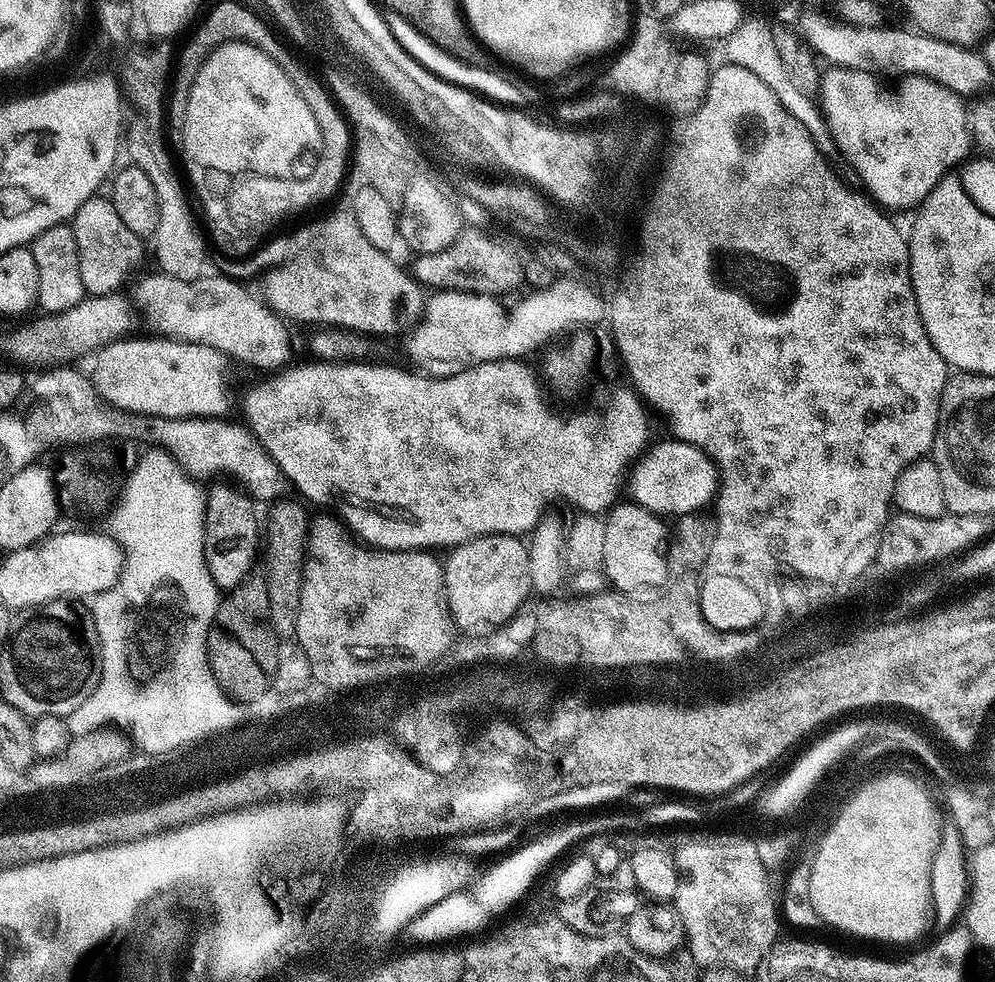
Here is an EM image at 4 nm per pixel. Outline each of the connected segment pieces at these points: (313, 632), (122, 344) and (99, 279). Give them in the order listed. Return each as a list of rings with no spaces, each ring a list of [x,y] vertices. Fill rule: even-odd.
[[[316,514],[311,517],[310,527],[313,533],[314,558],[308,565],[307,584],[304,587],[303,612],[298,614],[298,626],[294,637],[295,643],[309,660],[309,670],[312,679],[324,684],[351,685],[364,683],[366,680],[376,680],[380,677],[396,675],[399,672],[412,672],[412,668],[420,668],[420,664],[428,664],[432,656],[440,656],[444,652],[444,644],[449,644],[454,637],[452,615],[448,609],[448,595],[444,592],[444,565],[428,550],[414,552],[385,552],[383,550],[369,550],[363,543],[357,542],[350,535],[347,528],[335,515]]]
[[[125,338],[105,344],[95,353],[96,373],[90,379],[96,385],[101,400],[124,412],[139,412],[142,416],[161,416],[167,420],[189,418],[224,418],[229,415],[232,392],[228,389],[229,357],[205,344],[191,344],[185,340],[132,340]]]
[[[99,194],[82,202],[70,221],[74,230],[74,239],[78,242],[78,270],[82,270],[82,286],[88,296],[105,296],[111,292],[120,292],[123,284],[135,274],[144,260],[145,241],[134,230],[126,227],[126,222],[118,218],[118,210],[114,210],[111,199]]]

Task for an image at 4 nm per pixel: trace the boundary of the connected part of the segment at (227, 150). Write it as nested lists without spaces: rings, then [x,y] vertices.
[[[239,42],[223,44],[208,55],[194,78],[182,127],[182,148],[192,148],[204,164],[216,164],[216,168],[256,168],[256,172],[272,172],[272,176],[304,176],[316,164],[316,148],[322,148],[318,122],[283,70],[260,48]]]

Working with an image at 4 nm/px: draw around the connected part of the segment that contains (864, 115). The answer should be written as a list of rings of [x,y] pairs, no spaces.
[[[853,68],[825,71],[820,78],[819,103],[836,139],[837,149],[848,155],[858,175],[864,179],[867,195],[881,209],[912,208],[923,204],[926,197],[949,172],[959,169],[969,159],[968,151],[974,148],[970,127],[970,112],[965,101],[946,86],[936,84],[924,76],[909,76],[899,81],[896,96],[887,92],[870,72]]]

